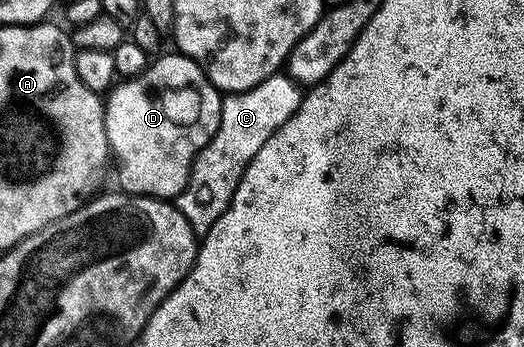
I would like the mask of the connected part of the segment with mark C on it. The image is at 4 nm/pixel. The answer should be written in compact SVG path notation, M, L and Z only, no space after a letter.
M277 75L258 83L258 87L248 89L244 93L229 93L223 98L218 131L212 136L210 143L206 143L206 147L202 147L202 151L196 154L190 171L190 179L180 196L174 201L180 214L187 219L197 235L208 233L210 227L214 227L214 223L218 223L222 211L226 211L226 207L230 207L230 199L234 199L234 191L238 187L250 159L254 159L254 155L258 155L258 151L262 151L262 143L266 143L266 139L270 139L270 135L274 135L274 131L278 131L278 127L282 127L282 123L286 123L286 119L290 119L290 115L294 115L294 111L298 111L301 96L301 86L286 75Z

